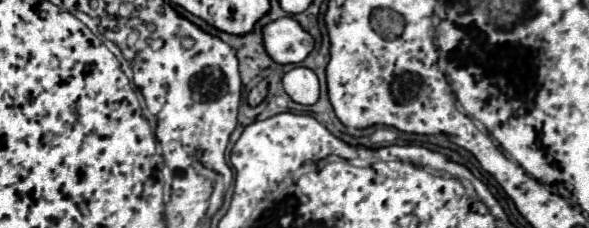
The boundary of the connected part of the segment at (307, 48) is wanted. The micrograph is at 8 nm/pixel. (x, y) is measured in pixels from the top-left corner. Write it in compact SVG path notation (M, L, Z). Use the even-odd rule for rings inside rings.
M288 16L264 26L264 46L274 62L300 64L314 50L314 38Z

